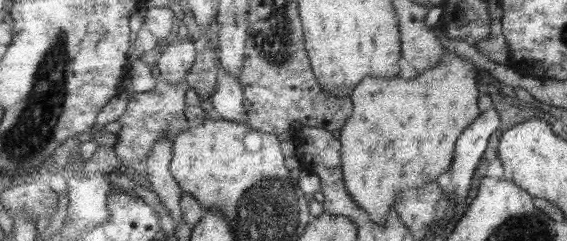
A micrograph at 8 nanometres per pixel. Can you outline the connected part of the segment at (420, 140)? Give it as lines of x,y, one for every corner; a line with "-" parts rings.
445,51
443,58
439,59
439,63
435,67
429,68
427,72
421,71
411,80
401,80
399,76
389,79
367,77
351,91
350,100
353,102
353,112
339,132
339,140
343,140
343,180
347,180
347,192
351,192
351,196
355,196
355,204
362,208
372,221
381,224
387,219
387,215
390,214
391,210
394,210
395,202
398,202
398,198
395,196
398,196
399,190
419,188
419,186
425,185
427,180
435,181
438,180
439,176
445,177
454,160
454,146
458,136
471,126
471,123
478,119
480,114
477,110
477,96
479,96
477,94
477,74
479,74
479,70
474,64
469,63
467,59
463,60
462,57
451,53
451,51

